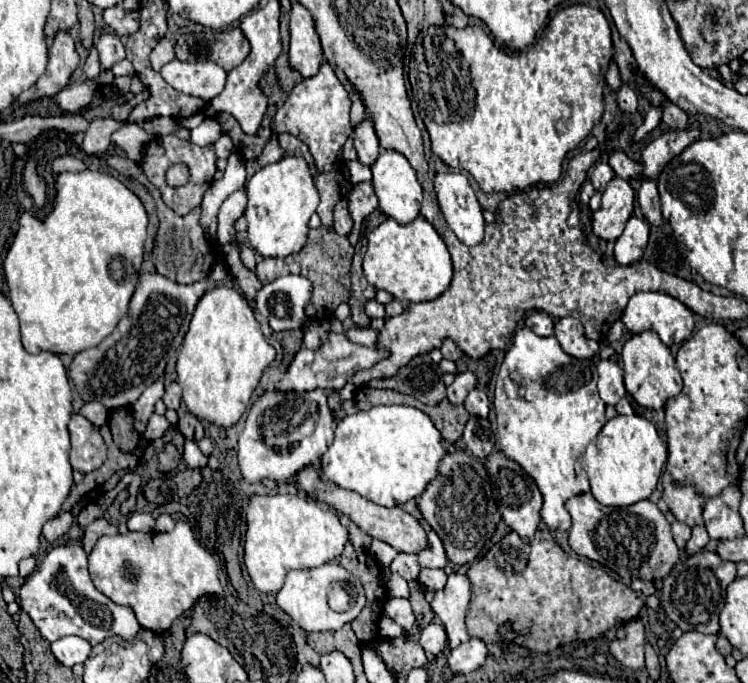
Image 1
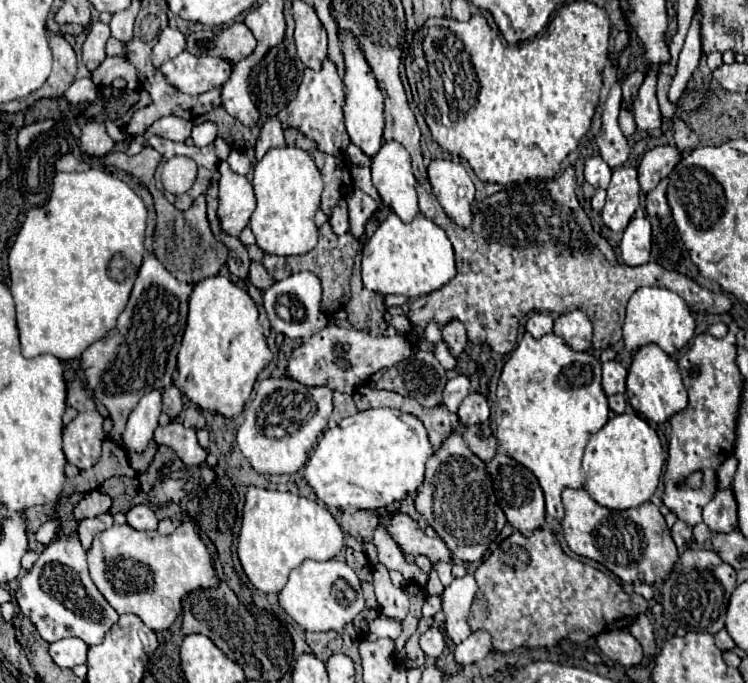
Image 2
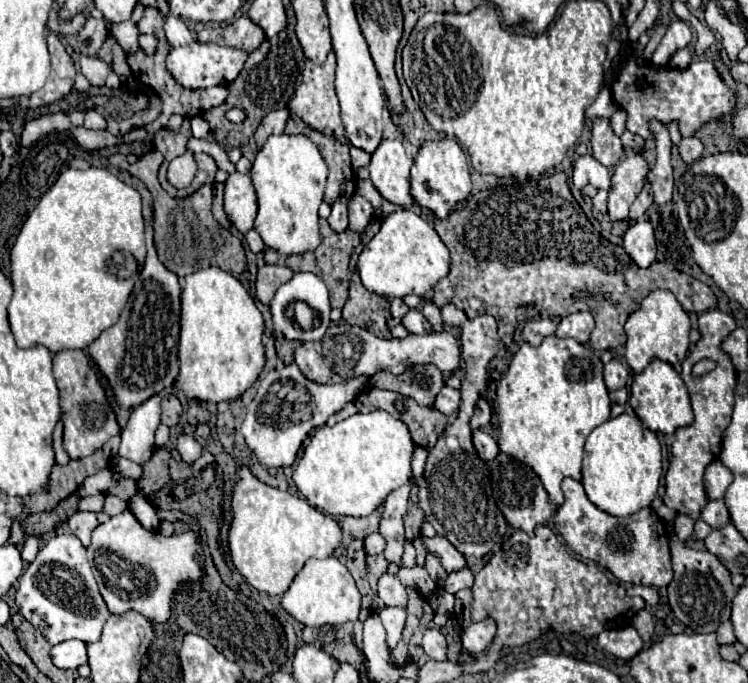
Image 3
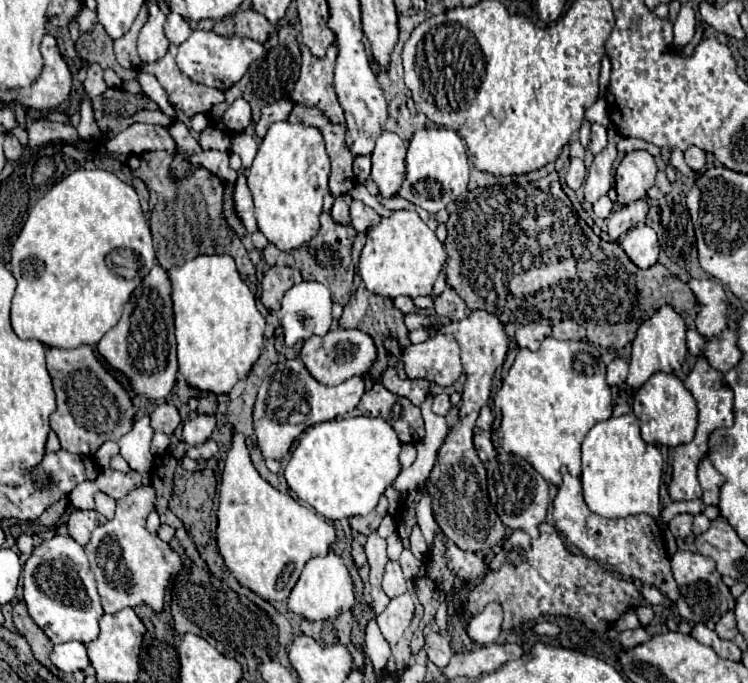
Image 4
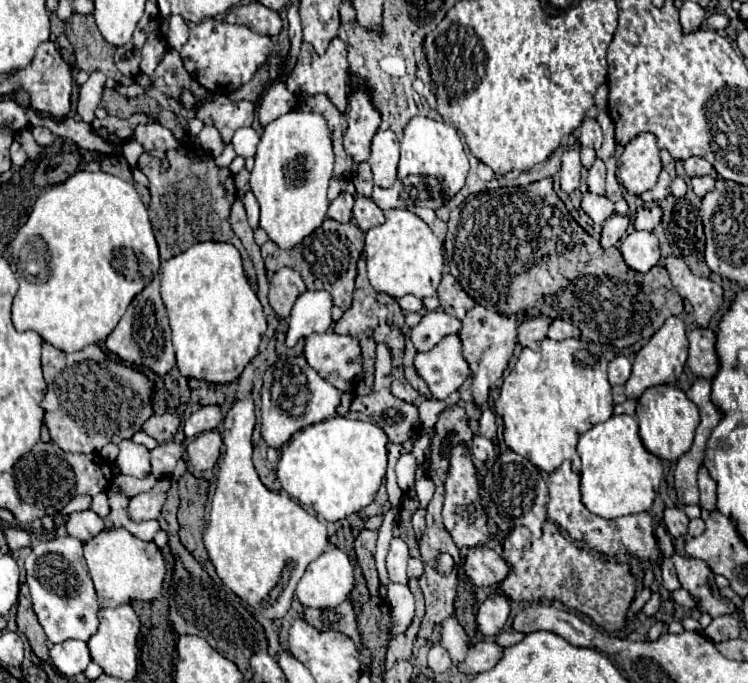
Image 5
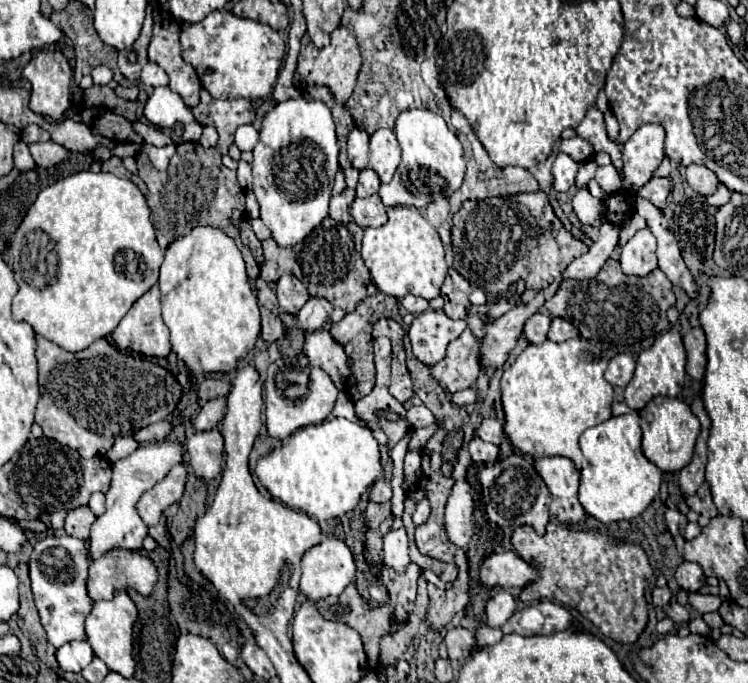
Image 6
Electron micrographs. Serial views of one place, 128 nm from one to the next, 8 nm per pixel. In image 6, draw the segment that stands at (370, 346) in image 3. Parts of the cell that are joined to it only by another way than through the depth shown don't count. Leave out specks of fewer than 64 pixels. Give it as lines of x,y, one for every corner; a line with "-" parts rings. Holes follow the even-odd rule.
326,328
306,334
304,354
308,356
312,366
322,368
332,378
338,390
344,390
344,380
348,380
350,376
348,356
344,352
344,346
336,344
-
466,328
456,340
452,340
452,344
448,344
444,360
440,360
440,364
428,366
432,378
446,394
470,388
476,382
478,374
482,372
482,366
478,362
478,346
478,338

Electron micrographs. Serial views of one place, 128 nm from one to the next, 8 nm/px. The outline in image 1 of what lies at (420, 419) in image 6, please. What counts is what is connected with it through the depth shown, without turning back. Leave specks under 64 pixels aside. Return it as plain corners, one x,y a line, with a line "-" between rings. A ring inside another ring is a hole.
462,372
456,374
454,382
448,386
448,400
452,404
462,404
464,398
468,396
468,392
476,386
476,376
474,372

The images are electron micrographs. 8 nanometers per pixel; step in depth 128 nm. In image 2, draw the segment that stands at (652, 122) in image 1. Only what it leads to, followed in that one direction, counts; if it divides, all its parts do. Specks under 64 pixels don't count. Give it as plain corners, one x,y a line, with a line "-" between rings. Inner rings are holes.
698,10
698,14
692,20
692,26
686,34
684,48
678,56
678,72
674,74
672,84
668,88
668,100
672,104
676,104
676,100
682,96
682,92
684,92
688,80
692,78
692,72
696,70
698,60
700,60
700,18
702,18
702,14

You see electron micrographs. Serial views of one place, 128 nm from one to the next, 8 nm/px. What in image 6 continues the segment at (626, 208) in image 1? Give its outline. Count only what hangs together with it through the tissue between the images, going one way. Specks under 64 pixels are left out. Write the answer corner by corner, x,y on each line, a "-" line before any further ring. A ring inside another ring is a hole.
660,124
640,126
622,146
622,188
628,192
640,190
654,170
664,160
664,128

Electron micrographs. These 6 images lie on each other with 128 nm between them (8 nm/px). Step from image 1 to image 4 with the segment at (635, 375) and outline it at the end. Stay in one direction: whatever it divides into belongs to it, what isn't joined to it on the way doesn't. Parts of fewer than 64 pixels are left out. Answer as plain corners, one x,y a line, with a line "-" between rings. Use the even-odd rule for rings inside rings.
656,372
654,376
650,376
648,382
644,382
636,390
632,408
634,408
636,418
640,420
642,438
646,442
674,448
678,444
690,442
694,432
696,432
696,416
698,416
696,400
686,390
686,386
680,382
680,378
676,378
674,374

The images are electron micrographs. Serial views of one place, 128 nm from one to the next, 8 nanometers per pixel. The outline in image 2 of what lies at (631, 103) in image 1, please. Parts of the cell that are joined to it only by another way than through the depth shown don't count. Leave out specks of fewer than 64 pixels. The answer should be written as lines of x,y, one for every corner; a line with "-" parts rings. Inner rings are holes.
640,70
632,72
624,82
622,82
622,98
626,102
634,102
634,98
638,96
638,88
642,86
644,82
644,74
-
622,108
618,122
620,122
620,128
622,128
622,132
624,132
626,136
630,136
630,134
636,130
636,122
634,122
634,112
632,112
632,110

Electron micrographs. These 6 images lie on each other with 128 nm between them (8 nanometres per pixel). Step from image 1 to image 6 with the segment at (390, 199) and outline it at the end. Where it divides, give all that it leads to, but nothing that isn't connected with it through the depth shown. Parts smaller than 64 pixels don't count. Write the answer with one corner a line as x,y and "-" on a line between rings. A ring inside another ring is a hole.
380,128
370,136
370,168
386,184
400,164
400,146
390,128

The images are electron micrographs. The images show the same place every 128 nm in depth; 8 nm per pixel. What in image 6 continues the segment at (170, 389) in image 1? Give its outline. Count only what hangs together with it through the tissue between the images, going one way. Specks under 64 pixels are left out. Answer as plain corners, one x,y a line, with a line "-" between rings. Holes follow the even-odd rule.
162,420
162,422
156,422
156,424
150,424
150,426
142,428
140,432
134,434
134,438
140,444
142,442
162,442
170,434
170,430
172,430
172,424
168,420

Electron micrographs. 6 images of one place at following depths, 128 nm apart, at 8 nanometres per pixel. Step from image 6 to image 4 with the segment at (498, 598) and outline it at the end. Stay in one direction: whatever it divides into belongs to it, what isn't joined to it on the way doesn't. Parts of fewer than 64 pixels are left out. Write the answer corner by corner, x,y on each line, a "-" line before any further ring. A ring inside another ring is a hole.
492,602
474,616
468,624
468,636
472,642
478,644
492,644
500,636
500,626
502,626
502,606

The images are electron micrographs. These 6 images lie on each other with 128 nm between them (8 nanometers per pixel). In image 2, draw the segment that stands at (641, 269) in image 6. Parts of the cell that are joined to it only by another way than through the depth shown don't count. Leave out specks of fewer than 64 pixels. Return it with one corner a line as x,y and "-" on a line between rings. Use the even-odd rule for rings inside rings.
632,218
622,234
620,258
628,266
646,264
650,258
650,222
648,218

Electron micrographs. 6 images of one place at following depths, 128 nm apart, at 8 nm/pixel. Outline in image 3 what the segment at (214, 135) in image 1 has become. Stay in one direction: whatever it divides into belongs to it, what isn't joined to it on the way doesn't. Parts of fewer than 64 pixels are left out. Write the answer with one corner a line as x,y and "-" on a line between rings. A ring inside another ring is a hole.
200,116
192,118
192,136
194,138
206,138
210,134
210,126
206,120
202,120

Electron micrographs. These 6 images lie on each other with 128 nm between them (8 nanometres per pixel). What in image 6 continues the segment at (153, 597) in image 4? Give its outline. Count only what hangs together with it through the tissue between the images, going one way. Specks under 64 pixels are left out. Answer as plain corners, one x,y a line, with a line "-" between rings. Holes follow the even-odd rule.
176,464
164,476
164,480
160,480
154,488
150,488
148,492
142,494
142,498
138,500
138,506
136,506
140,518
146,520
146,522
160,520
162,512
170,504
174,504
182,498
184,482
186,482
186,468
182,464
-
112,548
104,552
104,556
90,560
90,578
88,578
88,594
92,600
110,600
116,590
134,588
142,596
150,596
154,584
158,582
158,570
148,556
142,556
137,550

